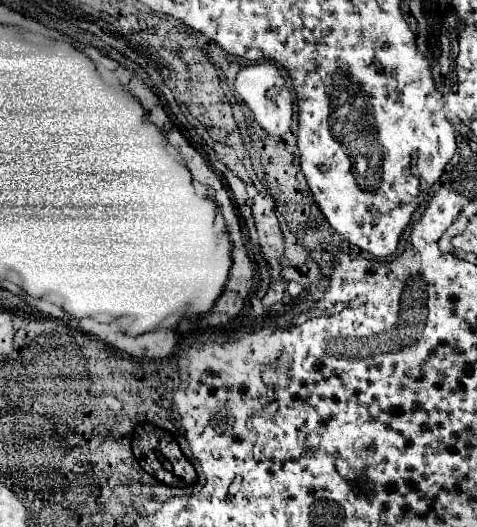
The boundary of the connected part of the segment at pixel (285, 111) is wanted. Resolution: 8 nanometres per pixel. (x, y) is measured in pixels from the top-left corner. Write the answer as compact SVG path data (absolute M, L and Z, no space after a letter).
M259 62L251 64L239 70L235 78L235 90L241 96L241 100L249 106L249 110L255 116L255 122L271 136L281 136L289 132L291 118L293 118L293 98L291 92L285 86L285 78L277 72L277 66L273 62Z

